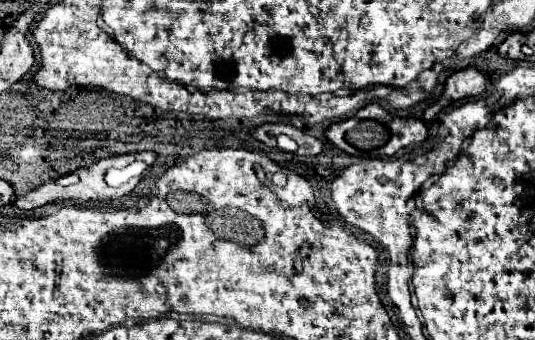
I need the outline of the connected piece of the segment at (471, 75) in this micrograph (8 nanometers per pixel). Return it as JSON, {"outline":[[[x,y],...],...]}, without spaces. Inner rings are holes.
{"outline":[[[477,68],[459,70],[447,78],[441,100],[463,100],[481,96],[485,92],[485,84],[487,78]]]}

